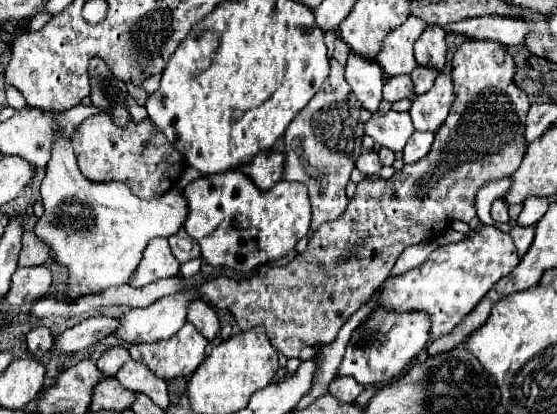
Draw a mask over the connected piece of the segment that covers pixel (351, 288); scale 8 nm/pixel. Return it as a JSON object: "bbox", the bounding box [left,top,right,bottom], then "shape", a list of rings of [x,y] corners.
{"bbox":[29,41,529,359],"shape":[[[467,41],[455,51],[451,67],[453,67],[451,77],[455,87],[455,101],[445,123],[435,131],[435,141],[429,153],[415,165],[405,165],[399,173],[395,173],[387,181],[385,179],[361,181],[357,185],[355,197],[349,203],[349,209],[345,211],[345,217],[339,217],[337,221],[329,221],[329,225],[321,225],[321,229],[317,229],[311,235],[307,251],[297,255],[289,265],[285,267],[263,265],[255,271],[253,277],[247,277],[241,281],[235,281],[231,277],[217,277],[203,283],[187,283],[181,275],[177,275],[171,279],[149,283],[141,289],[123,285],[119,289],[109,289],[109,293],[81,297],[77,305],[63,305],[63,301],[57,301],[53,297],[43,297],[41,301],[33,303],[29,315],[43,319],[53,315],[61,315],[61,317],[87,315],[105,305],[147,307],[161,297],[177,295],[177,291],[179,293],[193,291],[201,295],[205,301],[209,301],[211,305],[231,311],[241,331],[249,331],[253,327],[265,327],[273,347],[281,351],[287,359],[299,357],[299,351],[307,345],[321,347],[335,341],[337,331],[343,327],[343,323],[377,293],[377,289],[389,277],[391,267],[395,265],[395,261],[407,247],[417,245],[421,241],[435,241],[445,231],[445,227],[449,227],[453,221],[469,223],[477,215],[475,195],[479,187],[485,185],[487,181],[505,179],[507,175],[515,173],[517,167],[521,165],[521,159],[527,147],[525,117],[529,111],[529,99],[527,99],[527,93],[513,83],[513,73],[515,73],[513,57],[497,41]]]}

